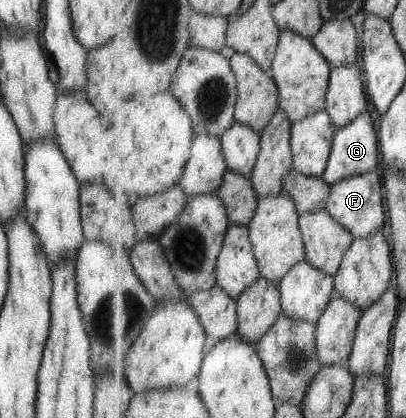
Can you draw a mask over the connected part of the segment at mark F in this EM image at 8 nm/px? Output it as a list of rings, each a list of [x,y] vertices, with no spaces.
[[[369,172],[365,175],[355,175],[355,177],[349,177],[349,179],[343,179],[332,187],[330,191],[330,197],[328,199],[326,211],[345,226],[353,234],[353,239],[365,239],[365,237],[371,237],[373,233],[377,233],[383,223],[387,221],[387,215],[385,215],[385,203],[383,203],[383,177],[381,173]]]

